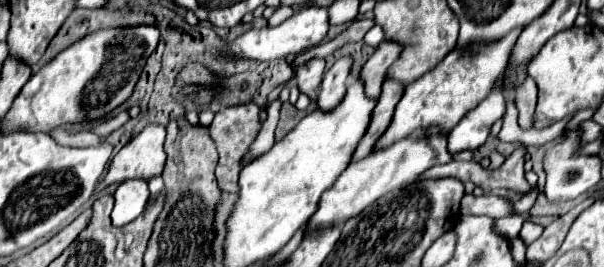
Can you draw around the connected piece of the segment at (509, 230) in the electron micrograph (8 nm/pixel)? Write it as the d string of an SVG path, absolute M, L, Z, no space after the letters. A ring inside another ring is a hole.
M513 214L513 216L505 216L505 218L499 218L495 220L495 226L497 226L497 232L505 238L515 238L523 226L523 216L519 214Z

